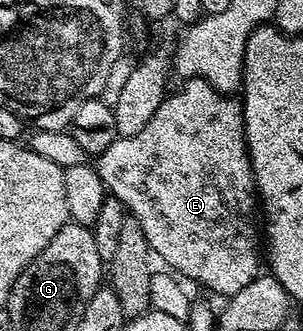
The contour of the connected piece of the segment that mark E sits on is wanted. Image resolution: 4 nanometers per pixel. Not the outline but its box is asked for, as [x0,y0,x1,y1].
[95,78,263,296]

